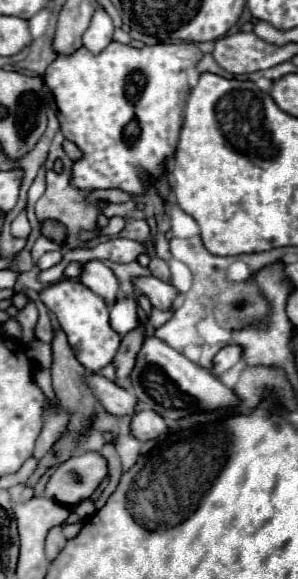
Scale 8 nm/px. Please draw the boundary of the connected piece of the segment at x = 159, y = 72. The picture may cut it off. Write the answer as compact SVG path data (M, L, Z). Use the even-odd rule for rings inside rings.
M113 41L99 55L81 47L75 55L59 55L49 65L43 79L53 93L61 131L83 151L83 159L73 165L75 187L119 187L139 195L163 173L163 159L175 153L179 141L187 97L185 67L195 67L201 55L193 43L133 49Z

